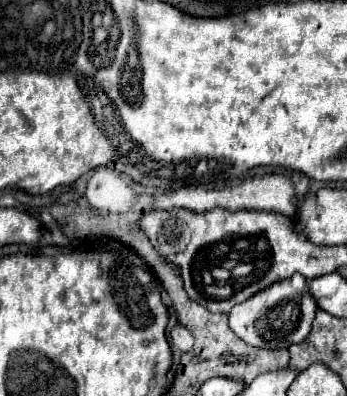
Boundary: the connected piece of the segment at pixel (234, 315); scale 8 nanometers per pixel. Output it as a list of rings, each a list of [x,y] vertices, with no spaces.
[[[294,275],[290,281],[280,281],[262,293],[256,293],[242,305],[234,305],[228,313],[230,329],[248,345],[256,349],[288,349],[302,343],[316,317],[316,301],[310,297],[308,281],[302,275]]]

